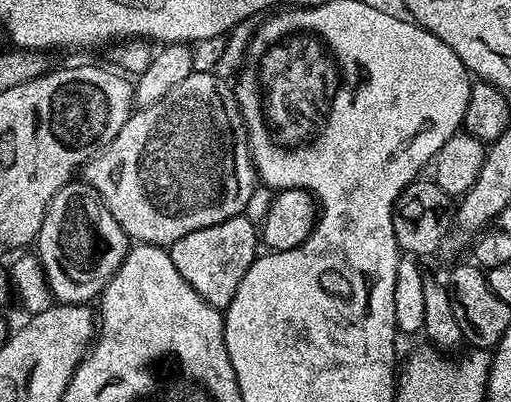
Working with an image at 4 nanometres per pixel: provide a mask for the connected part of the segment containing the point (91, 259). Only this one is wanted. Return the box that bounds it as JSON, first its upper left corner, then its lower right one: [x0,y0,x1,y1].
[34,179,130,305]

